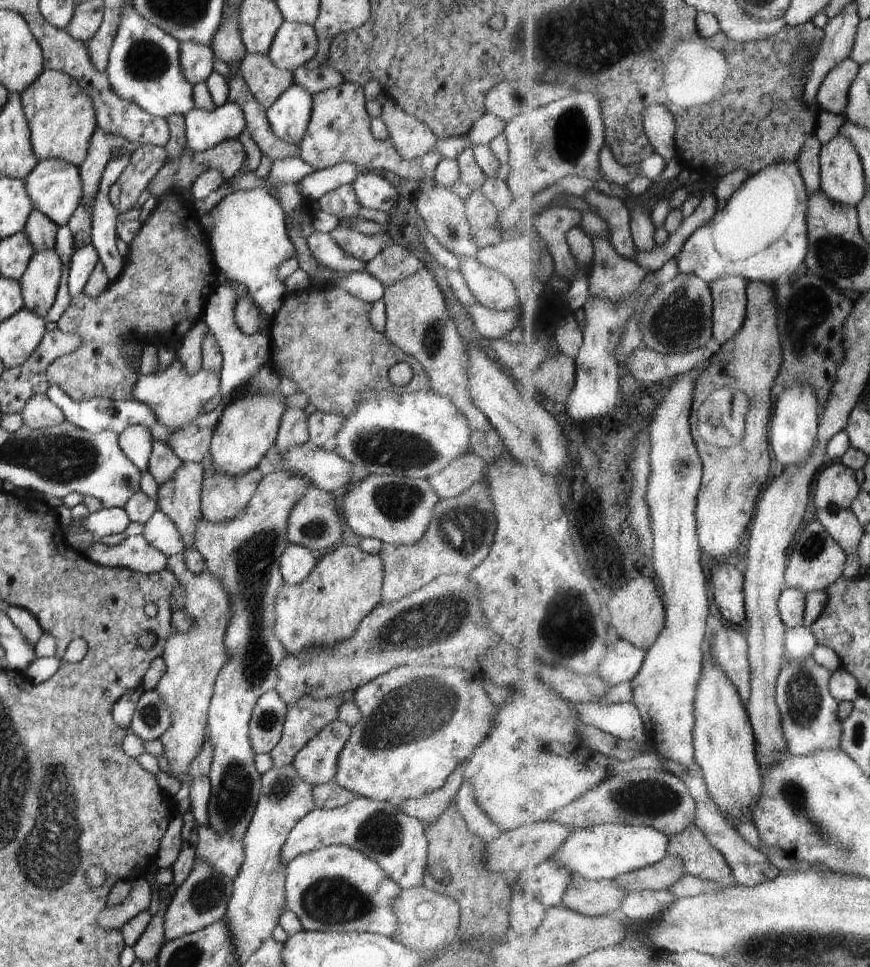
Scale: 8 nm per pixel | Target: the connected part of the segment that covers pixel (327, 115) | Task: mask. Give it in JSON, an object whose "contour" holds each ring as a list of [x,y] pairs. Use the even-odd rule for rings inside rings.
{"contour":[[[343,81],[342,84],[316,90],[312,93],[310,122],[304,138],[300,141],[300,158],[314,170],[324,170],[334,165],[355,164],[364,171],[390,172],[392,175],[408,180],[431,182],[435,178],[436,168],[442,159],[438,151],[428,151],[416,160],[404,160],[390,140],[376,140],[370,132],[371,116],[366,110],[367,98],[363,87],[356,82]]]}

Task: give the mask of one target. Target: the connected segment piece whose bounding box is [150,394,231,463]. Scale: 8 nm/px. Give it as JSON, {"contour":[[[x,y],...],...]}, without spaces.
{"contour":[[[221,394],[221,403],[211,412],[202,414],[194,420],[194,424],[188,424],[188,426],[182,426],[182,428],[176,428],[174,432],[168,430],[158,418],[154,420],[154,426],[152,426],[151,436],[153,442],[162,442],[172,448],[174,454],[182,462],[194,462],[198,463],[210,450],[212,434],[214,434],[214,428],[222,416],[222,410],[228,406],[230,402],[230,396],[224,396]]]}

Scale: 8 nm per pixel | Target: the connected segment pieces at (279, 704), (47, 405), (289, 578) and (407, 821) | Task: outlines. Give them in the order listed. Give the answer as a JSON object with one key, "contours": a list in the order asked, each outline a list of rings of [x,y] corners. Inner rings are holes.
{"contours":[[[[274,689],[257,700],[249,722],[250,746],[256,754],[270,752],[280,742],[286,710],[286,701]]],[[[45,394],[33,395],[27,400],[21,416],[24,425],[31,429],[50,428],[65,420],[64,413]]],[[[288,544],[280,558],[280,572],[287,584],[302,584],[316,566],[319,556],[306,546]]],[[[359,796],[344,806],[314,809],[298,820],[282,846],[282,864],[292,862],[298,854],[312,852],[330,845],[346,845],[362,852],[400,886],[401,890],[423,884],[428,856],[427,837],[421,821],[406,816],[397,804],[384,800],[370,800]]]]}

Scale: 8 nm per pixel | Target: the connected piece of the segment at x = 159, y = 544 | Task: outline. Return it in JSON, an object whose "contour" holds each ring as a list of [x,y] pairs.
{"contour":[[[158,510],[156,514],[145,522],[144,532],[141,534],[146,542],[158,549],[164,556],[182,555],[184,542],[176,525],[164,512]]]}

